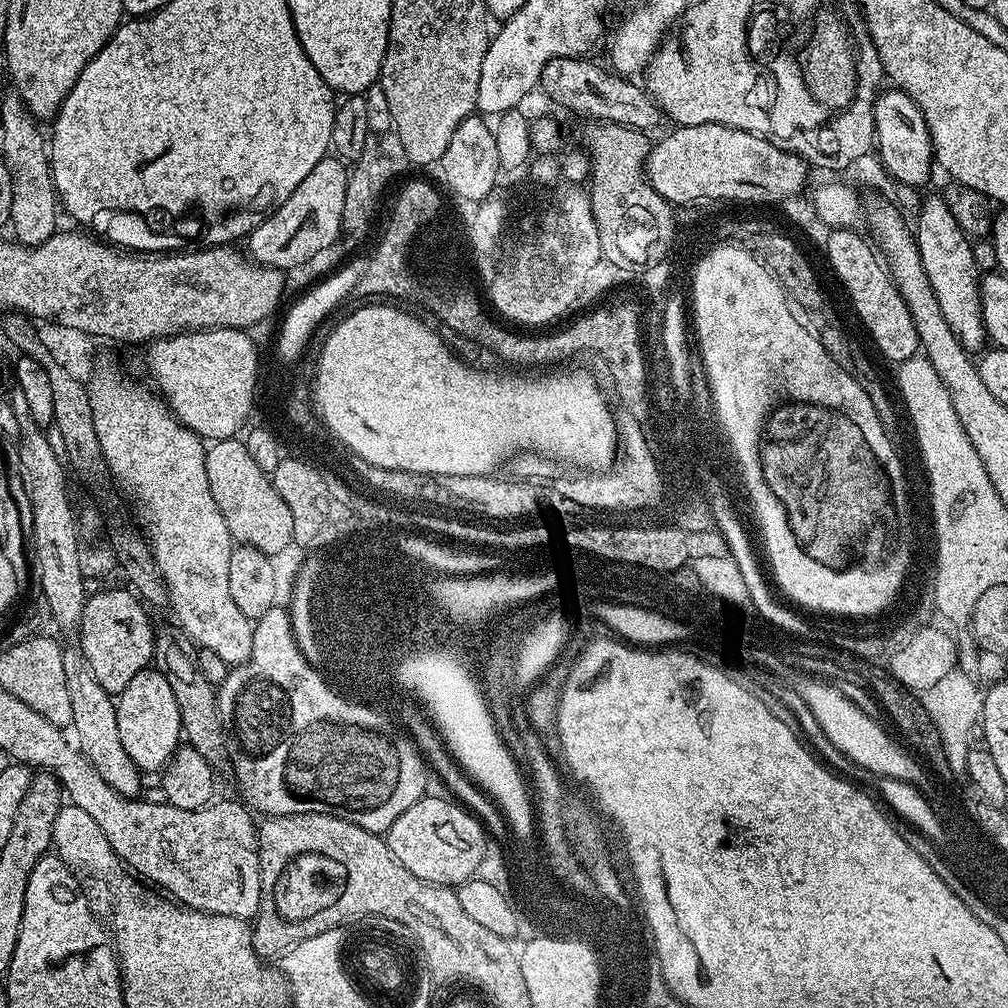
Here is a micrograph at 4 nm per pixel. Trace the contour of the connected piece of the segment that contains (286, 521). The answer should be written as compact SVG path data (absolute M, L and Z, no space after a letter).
M243 439L213 440L206 448L206 479L210 481L210 494L214 494L214 502L218 502L218 510L222 510L222 518L226 518L226 530L230 530L236 544L254 546L254 550L262 550L262 554L276 558L279 552L293 547L294 517L290 515L290 506L282 502L282 494L274 490L269 473L254 462L247 443Z

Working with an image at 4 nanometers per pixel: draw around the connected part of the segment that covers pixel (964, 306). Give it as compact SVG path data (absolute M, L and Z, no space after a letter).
M943 195L928 196L921 202L920 217L916 224L914 220L914 235L926 278L930 278L934 298L938 298L938 306L942 306L942 318L946 318L961 346L969 350L983 349L986 333L980 301L982 272L974 262L973 241L969 233L959 224Z

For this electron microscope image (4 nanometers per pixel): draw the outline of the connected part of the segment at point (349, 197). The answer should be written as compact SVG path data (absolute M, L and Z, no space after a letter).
M373 86L363 93L366 102L366 126L369 128L366 134L366 146L362 149L362 158L358 158L351 165L348 173L348 185L346 186L346 203L342 205L342 233L343 243L356 244L359 240L364 240L368 236L368 231L372 228L372 223L376 220L376 211L380 208L380 195L388 188L388 183L395 176L400 176L404 171L410 168L405 147L402 146L401 139L395 133L392 127L389 103L386 102L386 96L379 86Z

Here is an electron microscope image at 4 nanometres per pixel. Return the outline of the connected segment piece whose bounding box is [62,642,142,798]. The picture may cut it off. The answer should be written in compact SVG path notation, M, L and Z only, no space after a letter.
M65 643L63 649L62 666L66 670L66 687L70 689L70 706L74 710L70 728L71 731L76 731L74 740L80 753L92 763L98 774L102 774L102 778L106 778L106 782L120 796L139 797L142 773L130 758L130 754L126 754L126 746L122 746L122 737L118 735L116 700L106 690L102 690L102 682L94 678L92 664L89 663L79 643Z

